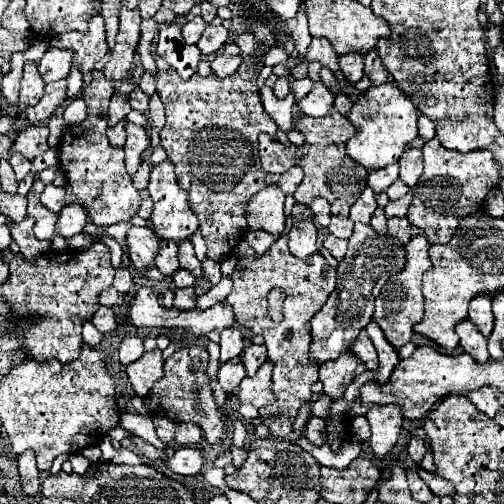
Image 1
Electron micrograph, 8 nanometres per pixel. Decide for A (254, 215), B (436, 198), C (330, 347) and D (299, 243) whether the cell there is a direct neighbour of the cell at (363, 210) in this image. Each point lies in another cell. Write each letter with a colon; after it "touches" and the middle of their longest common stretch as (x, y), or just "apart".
A: apart
B: apart
C: touches (361, 222)
D: apart

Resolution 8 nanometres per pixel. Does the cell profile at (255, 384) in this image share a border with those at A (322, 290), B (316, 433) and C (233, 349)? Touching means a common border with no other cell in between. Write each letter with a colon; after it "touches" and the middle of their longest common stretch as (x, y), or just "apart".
A: touches (270, 385)
B: apart
C: apart

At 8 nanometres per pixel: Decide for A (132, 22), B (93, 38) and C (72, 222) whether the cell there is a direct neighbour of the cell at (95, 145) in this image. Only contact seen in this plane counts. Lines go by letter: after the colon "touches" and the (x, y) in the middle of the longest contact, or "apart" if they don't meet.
A: touches (108, 79)
B: touches (91, 77)
C: touches (83, 209)

